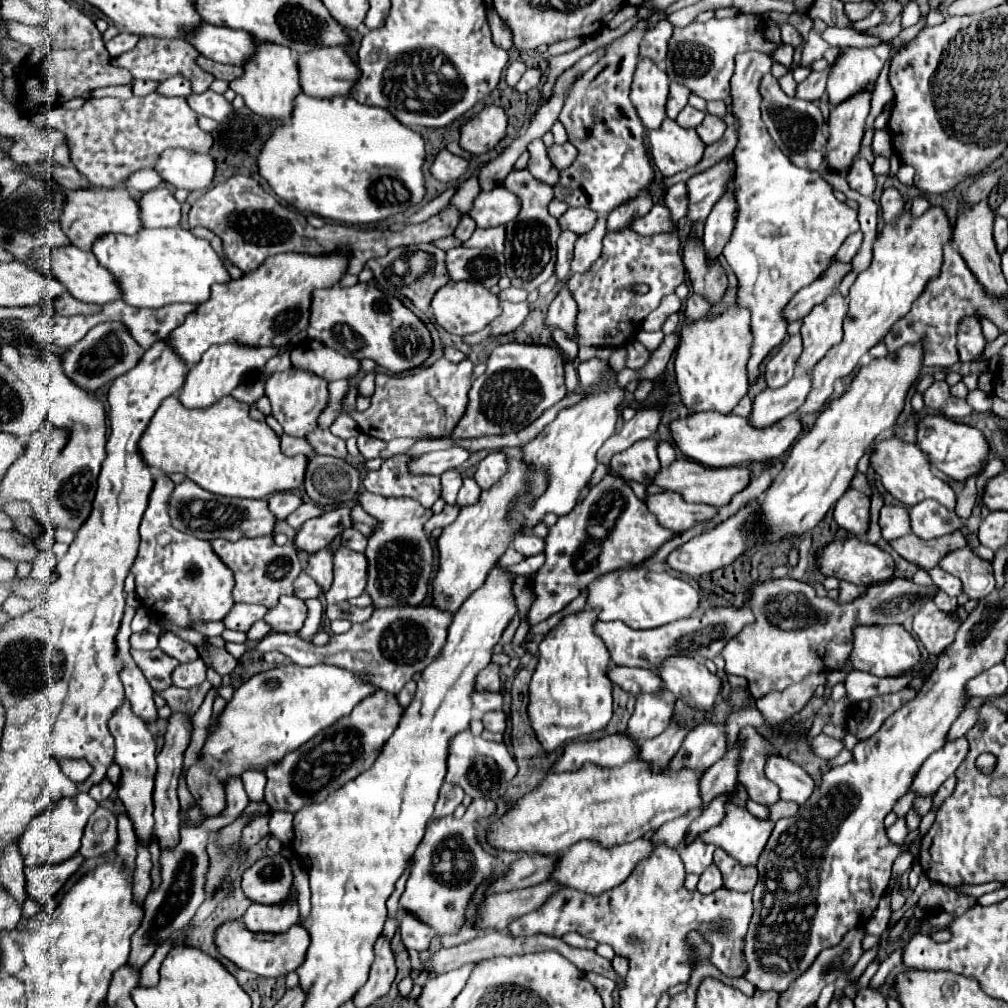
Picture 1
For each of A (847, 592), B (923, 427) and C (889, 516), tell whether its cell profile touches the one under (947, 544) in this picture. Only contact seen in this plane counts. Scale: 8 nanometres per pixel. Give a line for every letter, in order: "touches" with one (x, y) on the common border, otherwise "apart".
A: apart
B: apart
C: touches (901, 537)

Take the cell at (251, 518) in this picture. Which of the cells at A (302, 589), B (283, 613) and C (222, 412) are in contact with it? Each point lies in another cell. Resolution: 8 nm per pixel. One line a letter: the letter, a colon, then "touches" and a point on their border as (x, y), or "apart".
A: apart
B: apart
C: touches (223, 495)

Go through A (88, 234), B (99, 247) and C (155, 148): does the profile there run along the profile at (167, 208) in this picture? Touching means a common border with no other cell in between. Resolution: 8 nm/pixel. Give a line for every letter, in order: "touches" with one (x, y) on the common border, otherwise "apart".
A: touches (139, 212)
B: touches (161, 227)
C: apart

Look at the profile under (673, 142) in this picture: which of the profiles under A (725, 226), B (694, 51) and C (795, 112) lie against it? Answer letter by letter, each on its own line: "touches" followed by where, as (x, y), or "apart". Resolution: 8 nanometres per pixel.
A: apart
B: apart
C: apart

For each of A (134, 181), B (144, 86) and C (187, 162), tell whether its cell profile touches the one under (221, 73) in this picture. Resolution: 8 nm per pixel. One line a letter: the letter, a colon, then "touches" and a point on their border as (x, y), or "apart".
A: apart
B: apart
C: apart

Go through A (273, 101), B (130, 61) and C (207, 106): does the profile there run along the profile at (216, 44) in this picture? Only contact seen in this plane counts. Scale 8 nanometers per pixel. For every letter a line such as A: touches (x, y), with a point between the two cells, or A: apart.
A: touches (248, 54)
B: touches (191, 45)
C: apart

